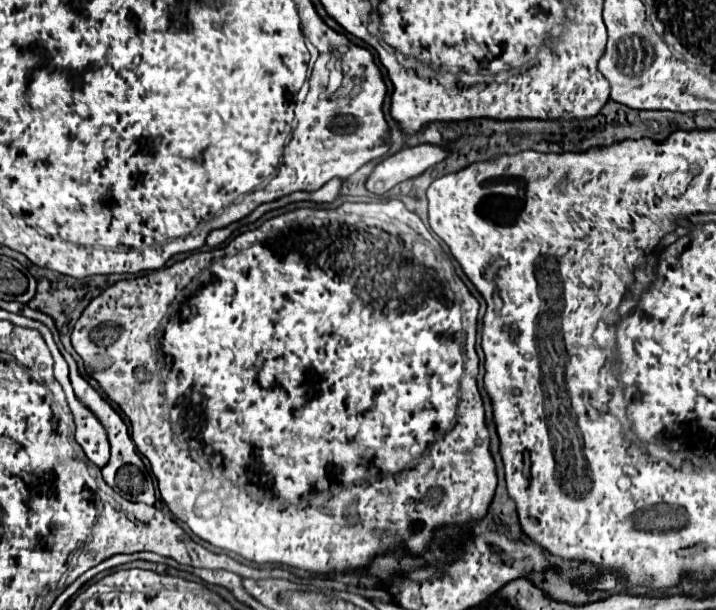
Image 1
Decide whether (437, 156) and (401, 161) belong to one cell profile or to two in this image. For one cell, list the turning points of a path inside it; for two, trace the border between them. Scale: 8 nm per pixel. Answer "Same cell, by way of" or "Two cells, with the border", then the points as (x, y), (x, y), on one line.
Same cell, by way of (419, 156)

